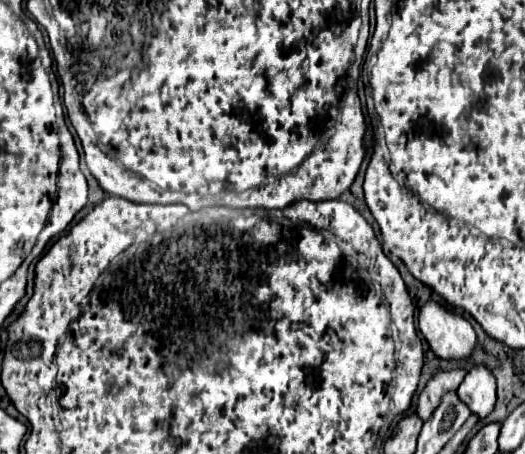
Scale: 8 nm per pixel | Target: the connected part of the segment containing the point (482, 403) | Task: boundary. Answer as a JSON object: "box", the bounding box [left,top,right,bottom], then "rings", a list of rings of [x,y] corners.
{"box":[457,364,497,418],"rings":[[[477,364],[467,372],[457,392],[459,398],[471,408],[471,412],[479,414],[479,418],[485,418],[495,406],[497,382],[493,372],[485,364]]]}

